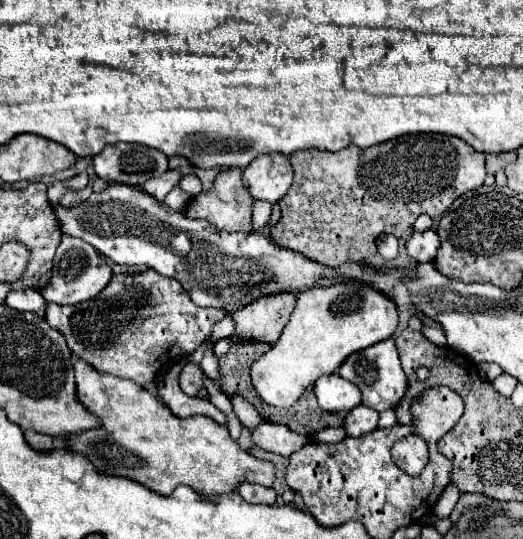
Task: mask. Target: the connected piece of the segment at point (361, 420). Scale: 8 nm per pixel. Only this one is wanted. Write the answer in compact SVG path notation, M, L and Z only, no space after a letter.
M357 406L345 418L345 432L351 438L361 438L377 428L377 420L379 414L375 410L369 410L367 406Z

